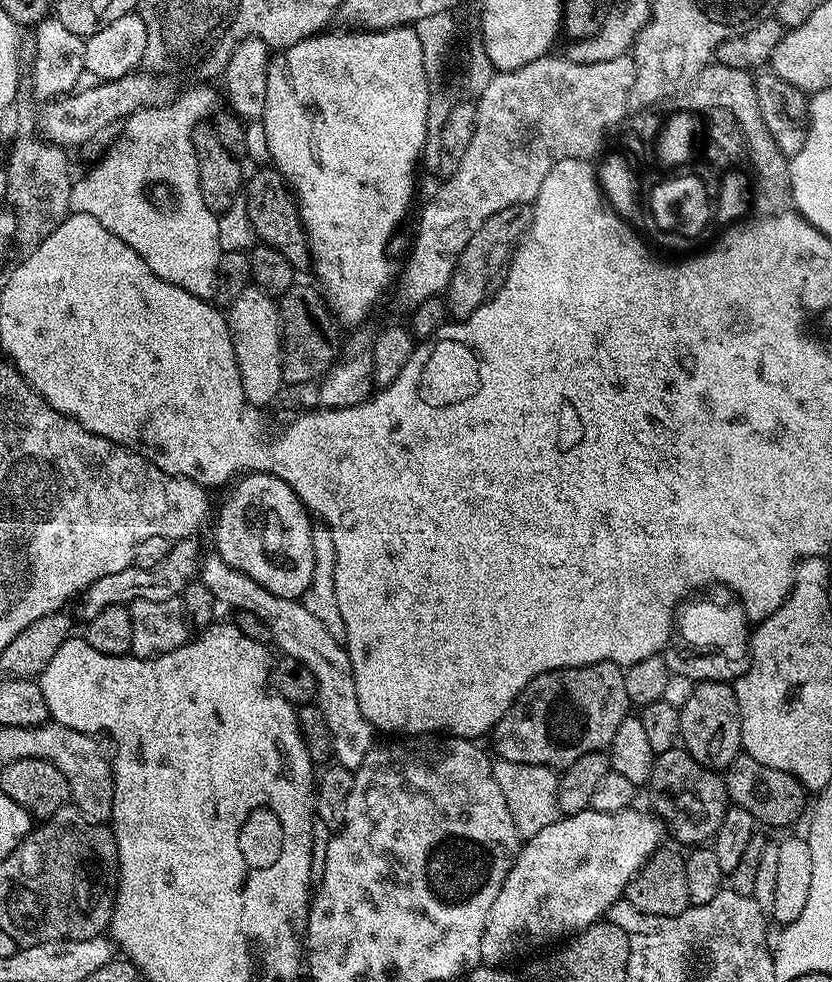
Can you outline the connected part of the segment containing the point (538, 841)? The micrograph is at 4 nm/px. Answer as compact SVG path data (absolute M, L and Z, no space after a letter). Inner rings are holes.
M633 806L626 810L618 810L617 812L579 812L573 816L561 815L550 826L546 826L546 830L538 830L538 834L527 837L523 841L520 853L516 856L514 866L510 870L510 874L506 878L506 882L502 882L502 890L498 890L498 898L494 898L494 906L490 906L490 918L486 922L486 930L482 934L482 950L480 951L481 961L488 966L500 966L511 956L516 956L519 952L532 952L535 948L540 948L543 944L548 944L551 940L556 940L559 936L563 938L571 937L573 934L584 931L590 925L597 923L607 913L610 906L614 906L616 900L621 899L628 891L628 884L638 874L638 870L642 870L642 866L650 859L653 854L661 851L660 844L666 837L666 825L659 816L651 811L639 812L639 807Z

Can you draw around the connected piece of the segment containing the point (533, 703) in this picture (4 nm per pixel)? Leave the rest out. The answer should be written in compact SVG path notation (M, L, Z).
M598 662L581 668L559 668L542 673L525 686L492 729L490 741L501 760L563 770L578 762L582 754L605 751L629 715L621 665Z

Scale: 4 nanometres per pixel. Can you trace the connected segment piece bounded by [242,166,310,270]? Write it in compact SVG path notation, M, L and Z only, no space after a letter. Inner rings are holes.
M275 166L267 167L258 169L253 176L251 173L242 192L252 232L259 243L278 250L278 254L289 260L293 268L303 270L310 264L308 235L304 232L304 223L300 220L300 212L296 209L296 202L288 185L284 183L284 177Z

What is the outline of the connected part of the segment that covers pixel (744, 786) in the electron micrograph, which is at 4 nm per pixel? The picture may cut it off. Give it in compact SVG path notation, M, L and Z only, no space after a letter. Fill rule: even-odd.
M746 754L734 757L728 765L726 783L729 801L735 807L749 812L761 825L769 824L772 828L788 828L804 812L806 789L803 782L794 774L786 774L782 770L762 766L762 762L754 762L754 758Z

